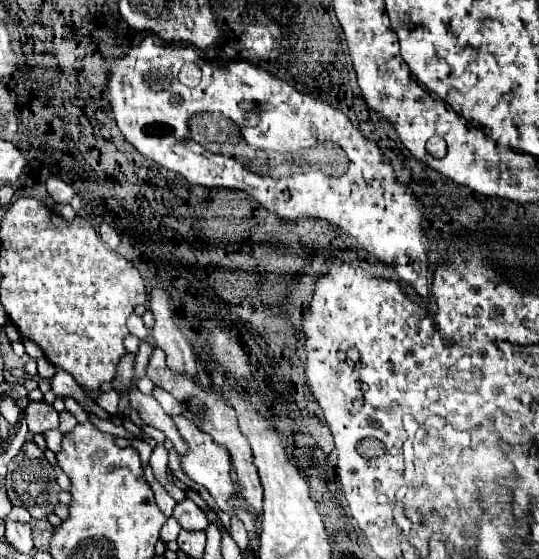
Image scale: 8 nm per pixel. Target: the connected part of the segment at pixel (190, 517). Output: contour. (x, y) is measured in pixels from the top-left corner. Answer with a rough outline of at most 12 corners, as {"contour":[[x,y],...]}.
{"contour":[[191,499],[173,517],[185,531],[205,531],[209,519]]}

